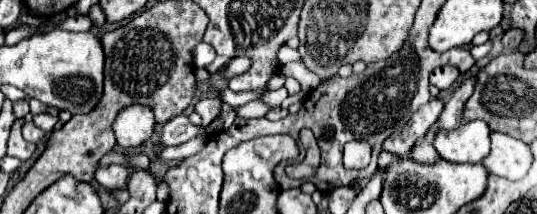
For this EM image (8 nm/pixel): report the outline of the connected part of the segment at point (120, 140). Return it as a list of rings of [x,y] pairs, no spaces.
[[[130,105],[118,113],[112,129],[116,143],[124,149],[136,149],[154,133],[154,113],[144,105]]]

